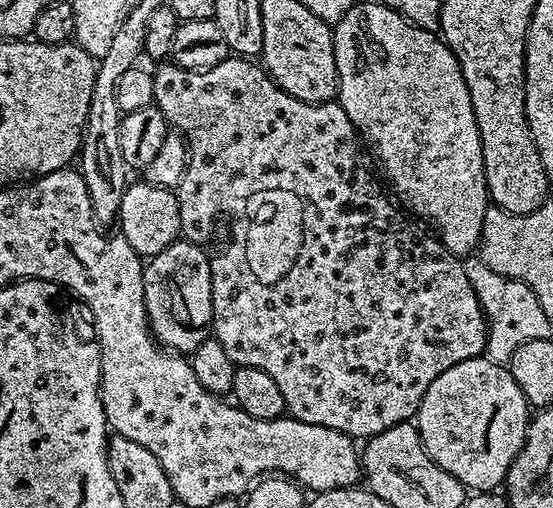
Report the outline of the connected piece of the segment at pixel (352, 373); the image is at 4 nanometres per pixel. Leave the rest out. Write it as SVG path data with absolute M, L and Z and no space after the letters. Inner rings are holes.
M228 55L211 69L192 71L191 81L175 81L175 85L163 85L163 81L155 81L153 91L155 92L154 108L161 111L161 115L172 130L180 129L184 133L180 134L185 138L189 150L187 170L177 186L182 236L195 245L206 246L207 240L215 237L217 233L211 225L211 217L215 215L215 211L227 211L227 207L233 207L233 213L237 215L237 227L229 227L231 242L228 242L225 247L227 257L223 259L223 263L219 263L217 271L211 271L213 336L219 340L221 347L225 347L225 352L229 355L229 359L233 359L235 366L265 371L265 375L269 375L269 379L277 383L277 388L287 404L286 412L290 416L310 425L341 431L352 439L376 437L395 425L410 422L418 414L419 404L423 401L425 391L429 391L433 379L437 379L441 371L449 371L449 367L457 363L465 363L465 359L478 357L486 350L489 321L484 316L481 303L474 294L468 275L465 274L463 285L433 283L417 291L405 291L405 293L387 291L387 289L401 287L401 283L393 277L387 285L387 277L383 277L381 271L385 267L381 267L379 261L375 261L375 253L369 253L373 243L369 241L367 225L363 213L359 211L361 197L363 197L361 185L367 185L373 173L371 169L363 166L363 161L359 158L360 134L349 119L349 115L345 115L343 106L338 100L326 101L320 105L305 103L281 88L262 64L234 55Z

